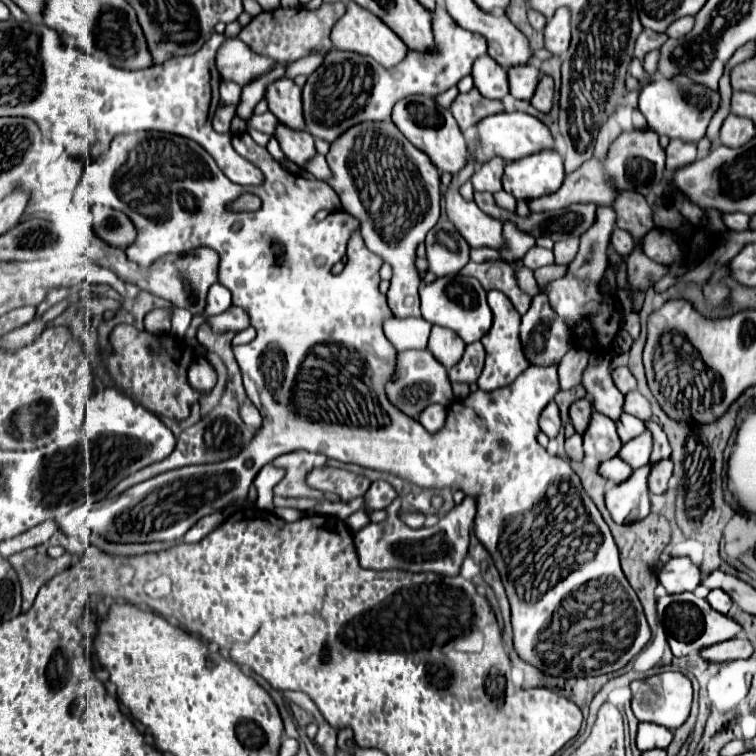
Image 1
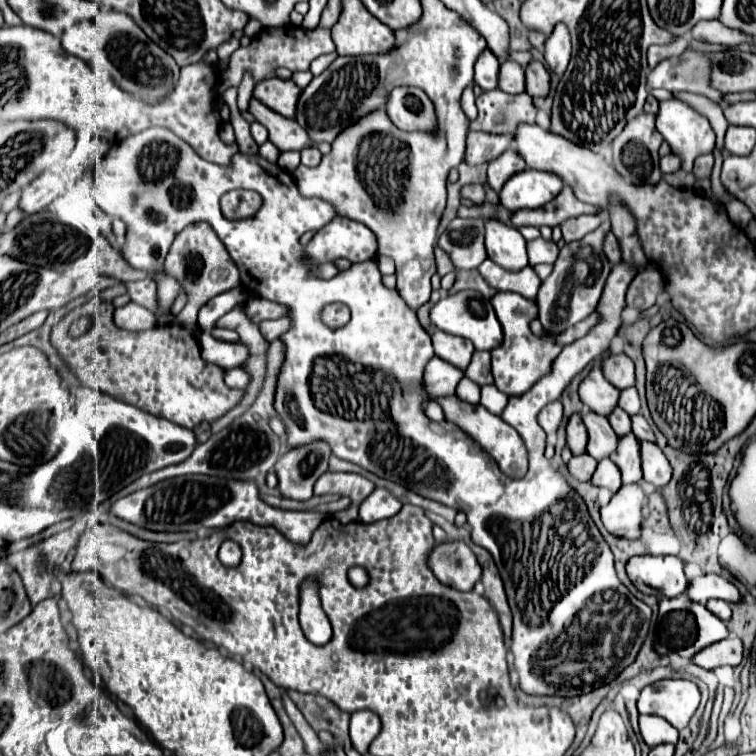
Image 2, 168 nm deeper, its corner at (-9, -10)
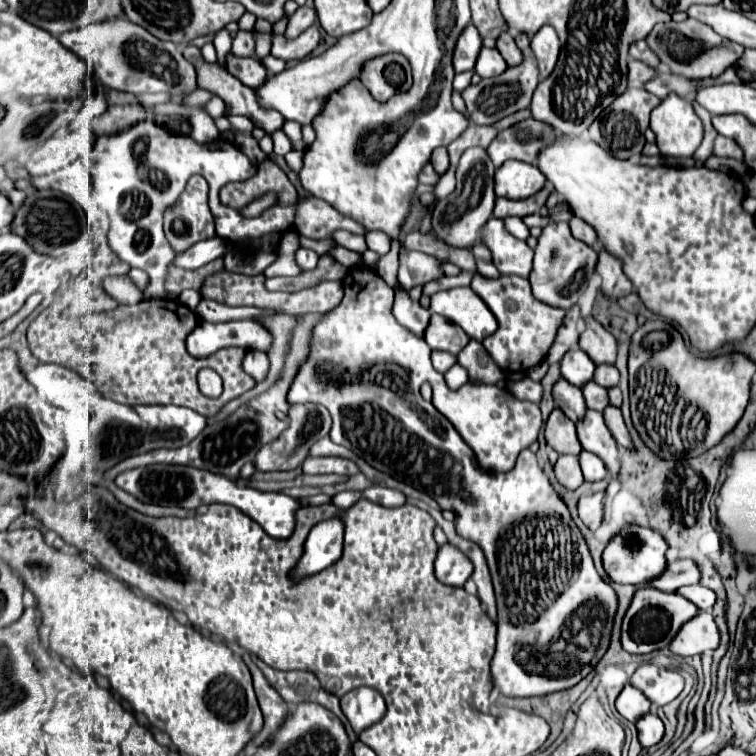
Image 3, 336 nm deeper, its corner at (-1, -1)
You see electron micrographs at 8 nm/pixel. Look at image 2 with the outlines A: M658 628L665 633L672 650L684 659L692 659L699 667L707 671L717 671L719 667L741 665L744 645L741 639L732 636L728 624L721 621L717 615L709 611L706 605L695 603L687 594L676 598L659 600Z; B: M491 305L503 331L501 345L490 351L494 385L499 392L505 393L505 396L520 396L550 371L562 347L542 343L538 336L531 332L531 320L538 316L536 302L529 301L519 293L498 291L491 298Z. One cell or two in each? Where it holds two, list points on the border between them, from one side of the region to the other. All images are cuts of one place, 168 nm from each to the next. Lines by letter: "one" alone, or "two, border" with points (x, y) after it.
A: two, border (731, 635), (705, 647), (691, 658)
B: one

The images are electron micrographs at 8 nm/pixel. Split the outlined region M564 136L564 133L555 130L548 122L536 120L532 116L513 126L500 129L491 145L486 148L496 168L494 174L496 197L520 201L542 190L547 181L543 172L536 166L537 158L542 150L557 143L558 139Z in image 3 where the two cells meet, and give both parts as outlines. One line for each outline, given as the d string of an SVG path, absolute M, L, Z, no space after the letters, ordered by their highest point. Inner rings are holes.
M532 116L505 129L500 129L486 150L495 168L509 160L518 160L536 165L542 150L564 137L548 122Z
M518 160L505 161L494 174L496 197L525 200L542 190L547 181L543 172L534 164Z

